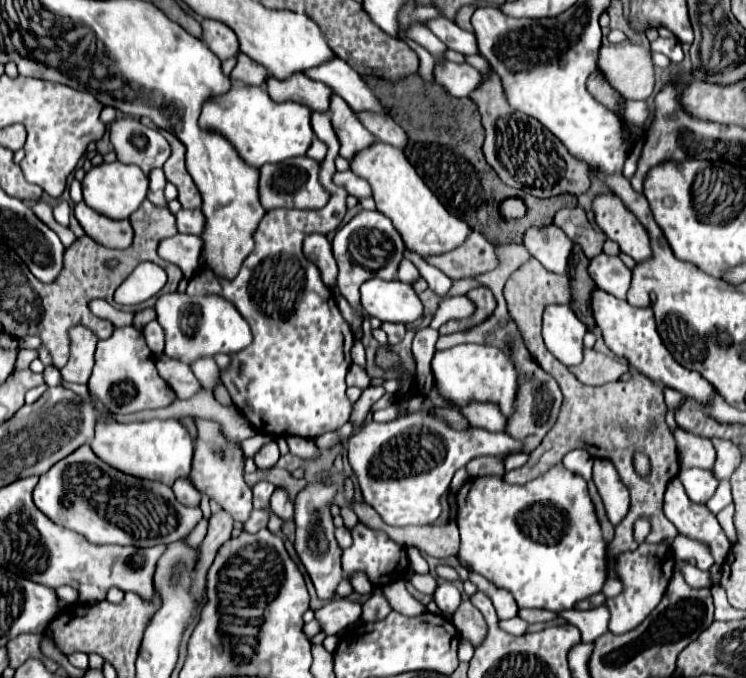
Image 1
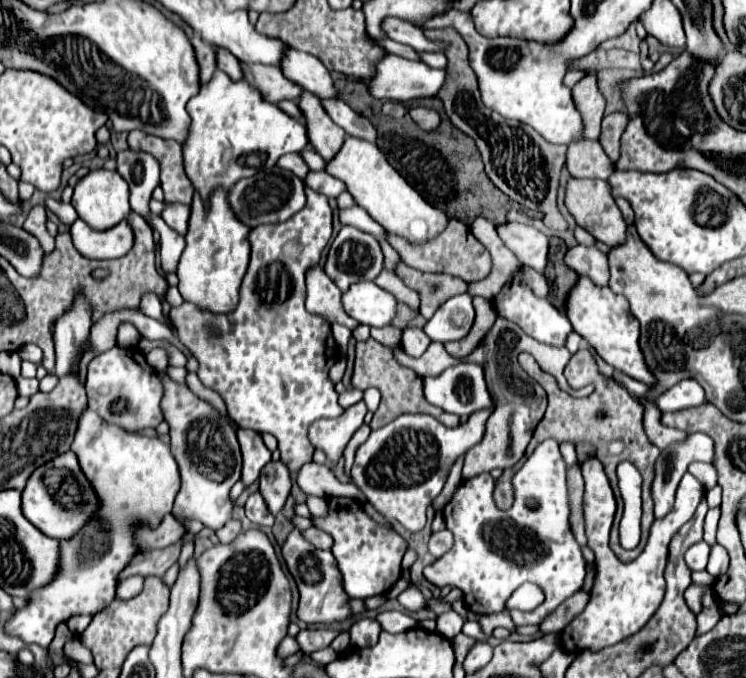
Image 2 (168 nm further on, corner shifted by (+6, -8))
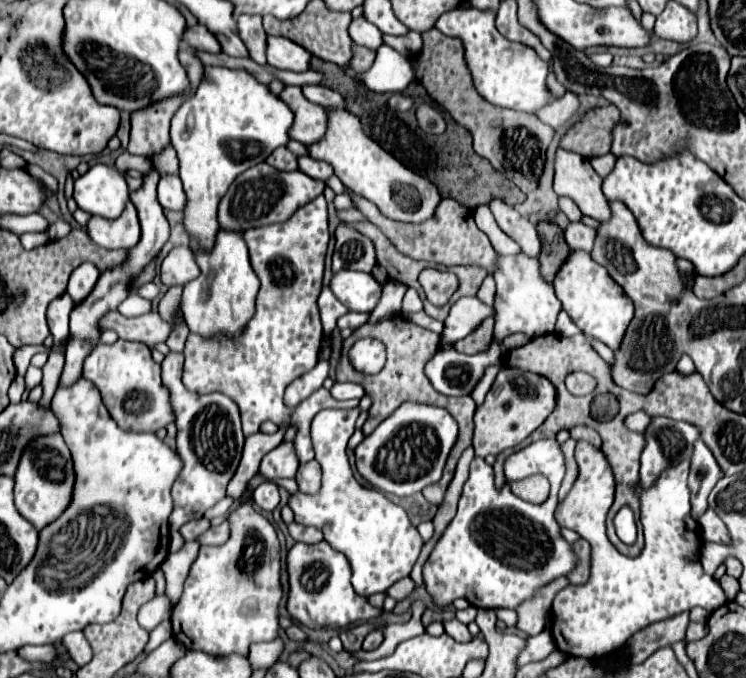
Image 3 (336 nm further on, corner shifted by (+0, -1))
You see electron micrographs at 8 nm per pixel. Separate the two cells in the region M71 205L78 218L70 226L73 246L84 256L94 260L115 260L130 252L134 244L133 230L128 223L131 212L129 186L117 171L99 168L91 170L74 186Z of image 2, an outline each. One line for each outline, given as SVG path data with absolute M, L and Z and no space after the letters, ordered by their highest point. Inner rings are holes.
M99 168L91 170L74 186L71 205L78 216L95 230L109 230L127 219L131 212L129 186L117 171Z
M78 217L69 230L76 250L84 258L94 260L115 260L128 254L135 239L128 219L123 219L112 229L99 231Z

